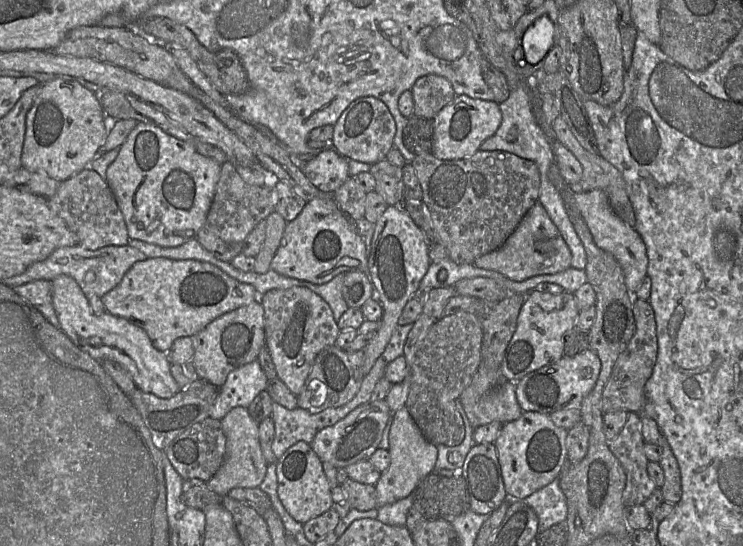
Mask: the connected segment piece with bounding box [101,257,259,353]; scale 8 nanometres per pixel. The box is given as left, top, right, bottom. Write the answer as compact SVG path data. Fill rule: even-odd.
M147 258L135 262L121 282L101 297L106 312L129 320L142 328L153 346L167 353L173 342L180 337L193 337L219 316L258 300L255 288L230 277L218 267L197 260L172 260L168 258Z

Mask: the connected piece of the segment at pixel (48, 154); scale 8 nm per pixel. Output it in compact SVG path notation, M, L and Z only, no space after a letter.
M53 79L40 83L39 92L26 115L25 136L21 156L22 168L41 172L64 182L89 166L107 136L107 125L113 118L107 118L99 101L99 96L75 80Z

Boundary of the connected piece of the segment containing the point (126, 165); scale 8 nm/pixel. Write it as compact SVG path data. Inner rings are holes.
M138 122L107 168L105 180L123 214L129 238L161 247L177 247L196 239L206 221L220 172L221 164L198 153L189 142L180 140L155 125Z

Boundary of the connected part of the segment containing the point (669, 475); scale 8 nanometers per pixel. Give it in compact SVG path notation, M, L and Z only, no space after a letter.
M661 437L660 465L664 472L664 484L661 487L665 502L677 504L682 497L681 470L678 461L665 438Z

